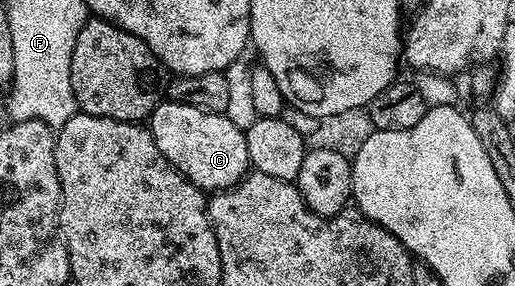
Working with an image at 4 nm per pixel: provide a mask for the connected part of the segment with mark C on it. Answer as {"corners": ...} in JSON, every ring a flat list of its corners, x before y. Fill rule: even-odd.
{"corners":[[164,98,151,111,149,131,153,142,157,142,157,150,161,150,168,162,204,193,234,188,249,171,251,159,246,131,233,126,224,113,197,110,197,106,185,106]]}

